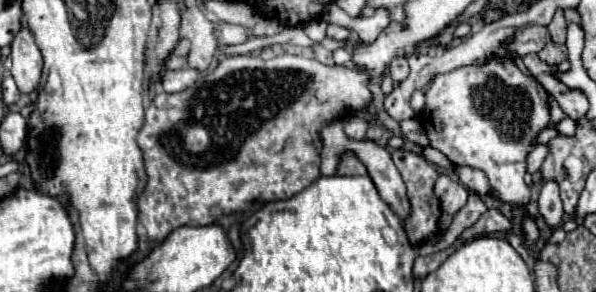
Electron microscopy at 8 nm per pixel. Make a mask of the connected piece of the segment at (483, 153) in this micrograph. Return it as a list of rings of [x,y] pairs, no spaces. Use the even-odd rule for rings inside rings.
[[[489,60],[481,66],[465,66],[435,76],[425,90],[427,104],[419,116],[431,146],[439,148],[453,164],[479,168],[487,174],[493,198],[523,212],[523,238],[529,250],[541,238],[535,220],[527,214],[531,190],[525,184],[525,156],[533,148],[537,132],[549,122],[545,88],[521,74],[515,62]]]

